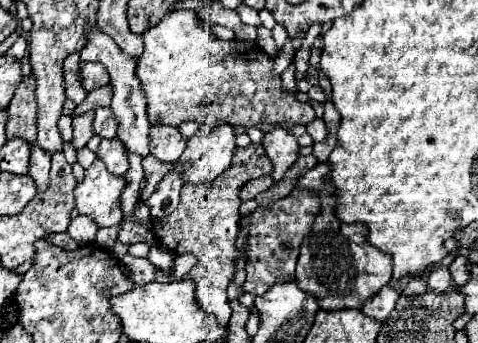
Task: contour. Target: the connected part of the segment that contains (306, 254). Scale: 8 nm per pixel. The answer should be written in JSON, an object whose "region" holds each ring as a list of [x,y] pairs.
{"region":[[[329,161],[319,163],[317,167],[299,175],[297,187],[315,189],[319,193],[319,201],[323,205],[321,213],[315,217],[311,233],[301,243],[301,253],[297,259],[297,283],[303,291],[313,293],[325,311],[353,307],[359,309],[363,301],[375,295],[383,285],[391,281],[393,265],[391,255],[377,251],[369,241],[365,241],[365,225],[363,223],[341,223],[333,211],[337,207],[337,199],[333,199],[333,187],[329,187]]]}

